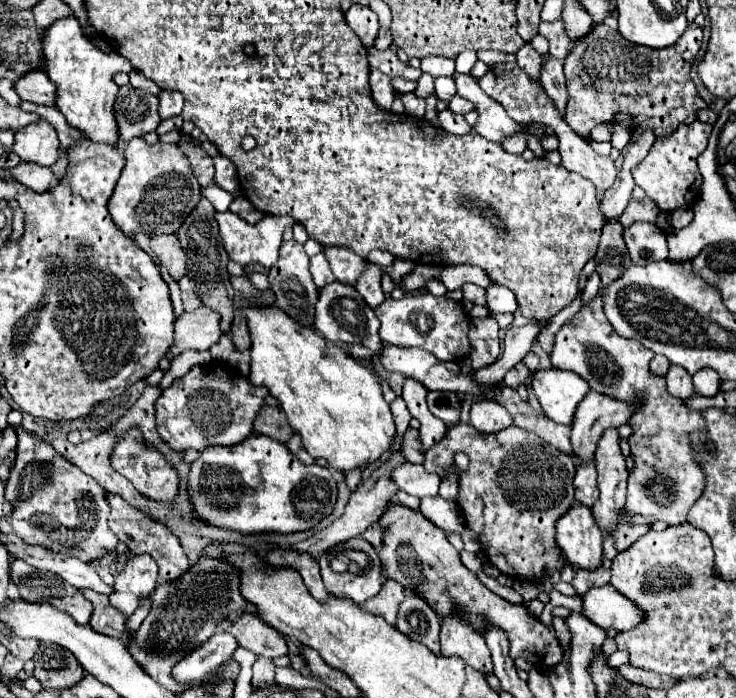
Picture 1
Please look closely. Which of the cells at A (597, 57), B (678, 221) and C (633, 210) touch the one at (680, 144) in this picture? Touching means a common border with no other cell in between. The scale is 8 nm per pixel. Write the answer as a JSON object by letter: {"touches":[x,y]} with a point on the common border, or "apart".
{"A":{"touches":[676,128]},"B":{"touches":[681,208]},"C":{"touches":[653,201]}}

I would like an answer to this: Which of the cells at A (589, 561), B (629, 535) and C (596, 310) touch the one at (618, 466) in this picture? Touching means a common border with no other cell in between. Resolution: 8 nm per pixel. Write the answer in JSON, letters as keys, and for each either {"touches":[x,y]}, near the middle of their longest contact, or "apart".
{"A":{"touches":[596,522]},"B":{"touches":[616,521]},"C":{"touches":[627,490]}}

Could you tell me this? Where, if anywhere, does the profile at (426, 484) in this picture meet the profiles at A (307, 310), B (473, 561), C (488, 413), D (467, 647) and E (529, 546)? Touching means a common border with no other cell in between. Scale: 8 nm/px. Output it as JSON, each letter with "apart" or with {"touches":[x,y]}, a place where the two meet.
{"A":"apart","B":"apart","C":"apart","D":"apart","E":{"touches":[430,471]}}

